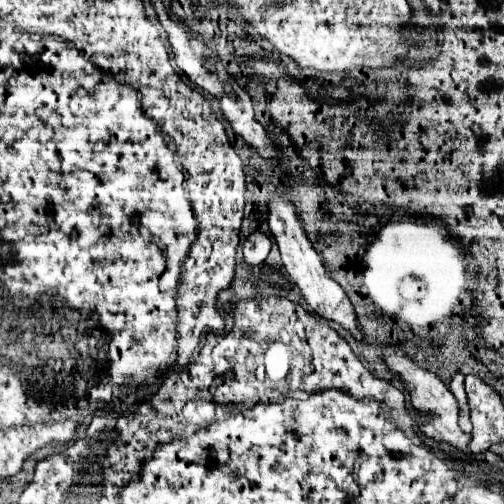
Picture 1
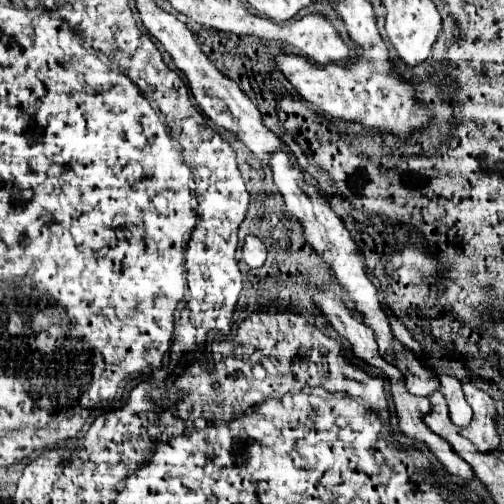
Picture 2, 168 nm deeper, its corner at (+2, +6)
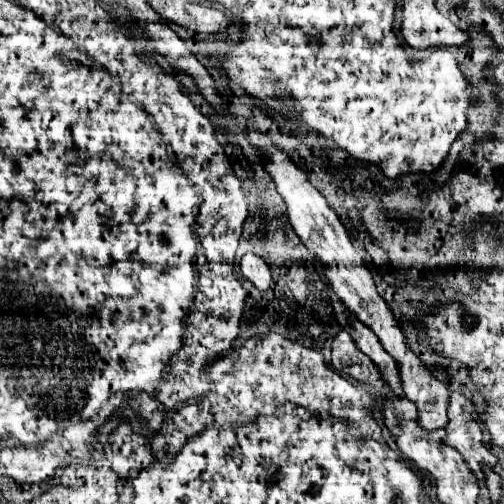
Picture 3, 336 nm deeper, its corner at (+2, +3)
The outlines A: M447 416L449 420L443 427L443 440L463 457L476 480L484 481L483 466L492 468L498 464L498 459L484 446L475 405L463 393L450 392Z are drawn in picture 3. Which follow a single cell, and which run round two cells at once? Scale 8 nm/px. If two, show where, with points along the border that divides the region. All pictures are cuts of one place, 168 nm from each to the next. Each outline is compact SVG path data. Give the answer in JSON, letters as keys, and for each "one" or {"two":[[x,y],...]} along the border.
{"A":"one"}

